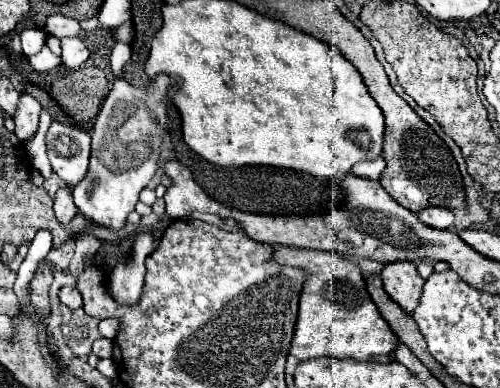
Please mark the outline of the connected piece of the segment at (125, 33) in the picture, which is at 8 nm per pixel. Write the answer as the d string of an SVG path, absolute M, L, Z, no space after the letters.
M129 22L121 24L119 28L115 28L115 30L113 30L113 38L115 38L115 42L125 42L125 44L129 44L131 38L133 38L133 28L129 26Z

